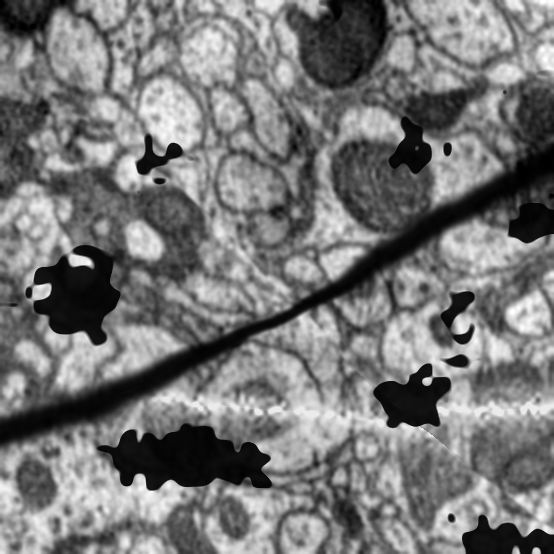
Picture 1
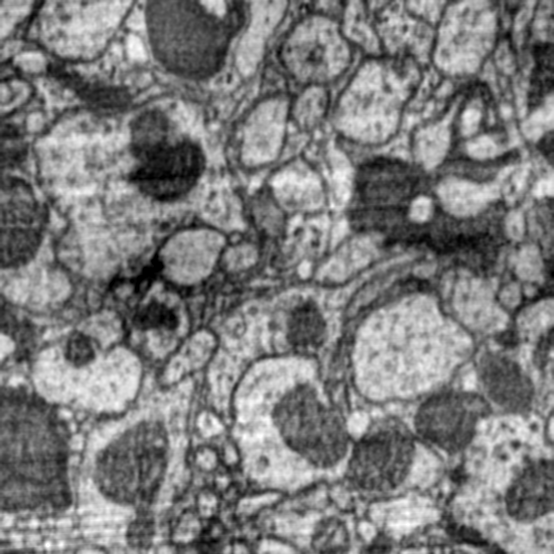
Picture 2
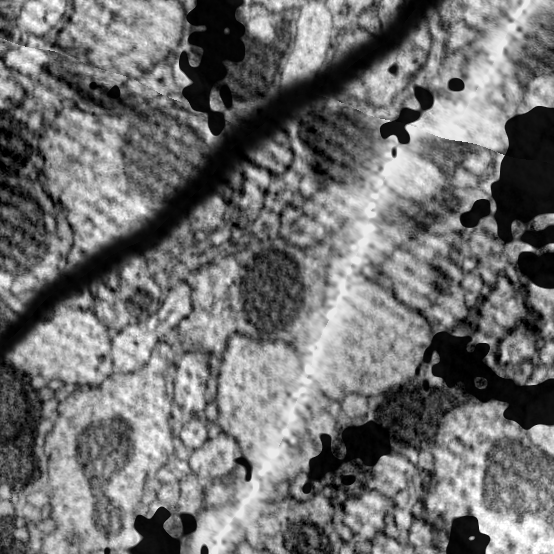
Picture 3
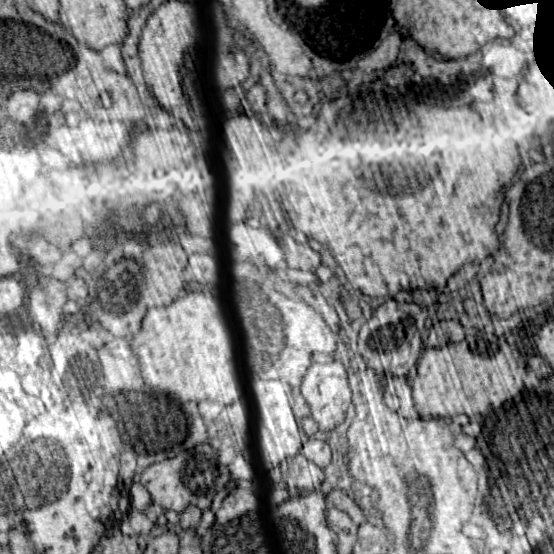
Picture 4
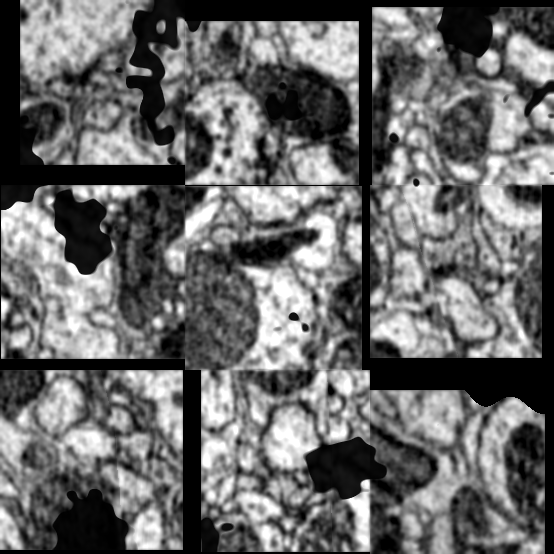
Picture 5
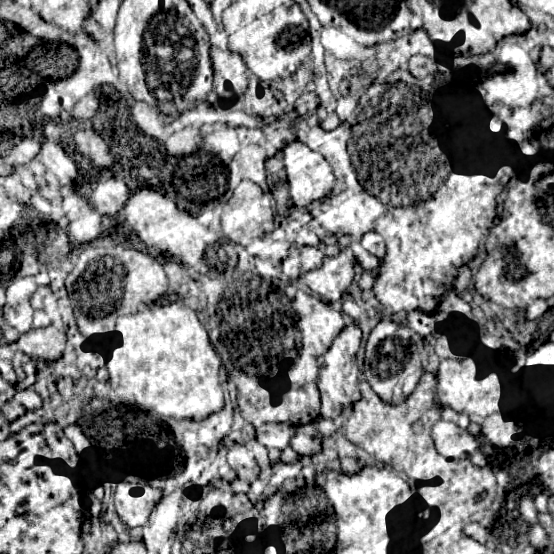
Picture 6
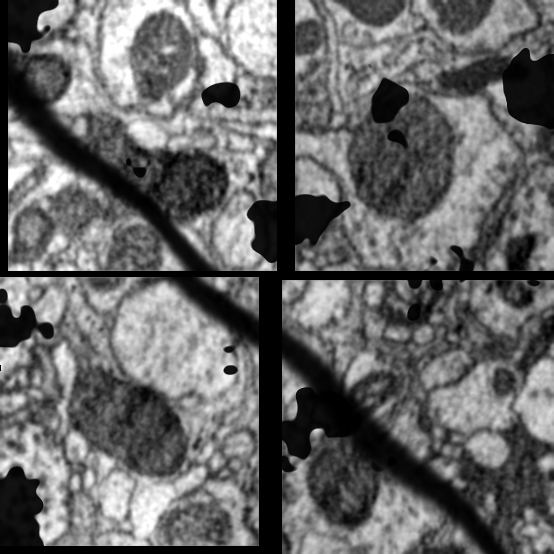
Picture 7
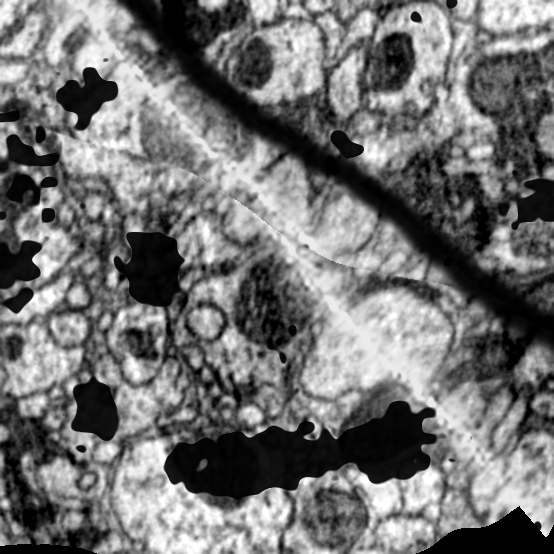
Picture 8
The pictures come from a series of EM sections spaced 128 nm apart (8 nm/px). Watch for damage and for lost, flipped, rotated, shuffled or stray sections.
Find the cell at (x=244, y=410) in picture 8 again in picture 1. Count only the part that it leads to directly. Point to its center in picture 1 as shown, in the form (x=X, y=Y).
(x=366, y=449)

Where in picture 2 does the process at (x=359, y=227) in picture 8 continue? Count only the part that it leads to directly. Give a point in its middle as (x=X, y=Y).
(x=295, y=187)

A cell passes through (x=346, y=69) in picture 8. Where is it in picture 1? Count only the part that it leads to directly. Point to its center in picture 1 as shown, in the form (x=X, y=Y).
(x=228, y=110)

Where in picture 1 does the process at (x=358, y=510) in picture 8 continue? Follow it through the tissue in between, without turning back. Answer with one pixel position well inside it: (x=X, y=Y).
(x=243, y=531)

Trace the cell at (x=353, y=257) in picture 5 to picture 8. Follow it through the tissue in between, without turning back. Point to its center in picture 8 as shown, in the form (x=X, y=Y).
(x=20, y=44)

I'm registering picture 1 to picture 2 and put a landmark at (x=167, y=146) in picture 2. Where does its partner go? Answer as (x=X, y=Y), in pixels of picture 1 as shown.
(x=375, y=160)

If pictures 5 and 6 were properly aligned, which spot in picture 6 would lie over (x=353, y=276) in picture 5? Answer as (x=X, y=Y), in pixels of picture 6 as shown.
(x=549, y=108)

